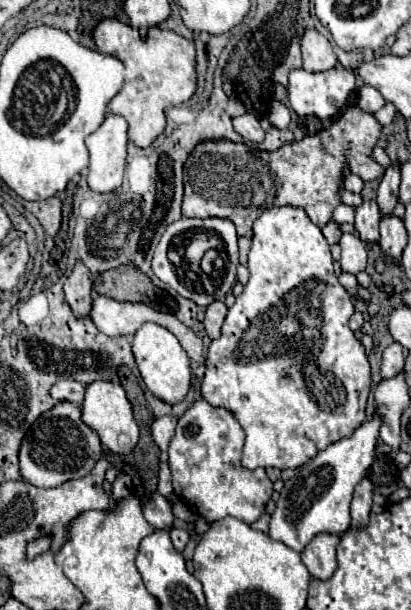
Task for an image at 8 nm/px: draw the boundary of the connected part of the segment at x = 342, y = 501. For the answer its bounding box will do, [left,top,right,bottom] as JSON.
[269,414,381,552]

